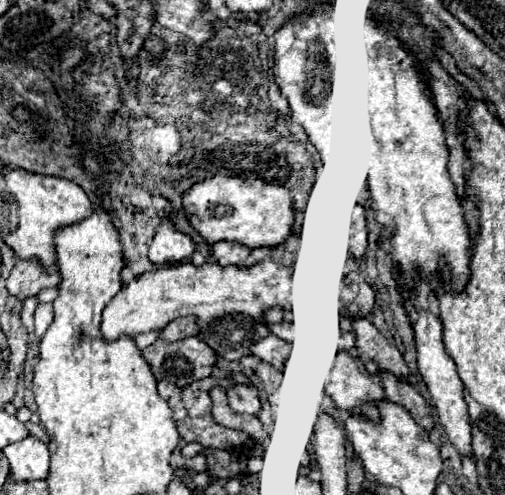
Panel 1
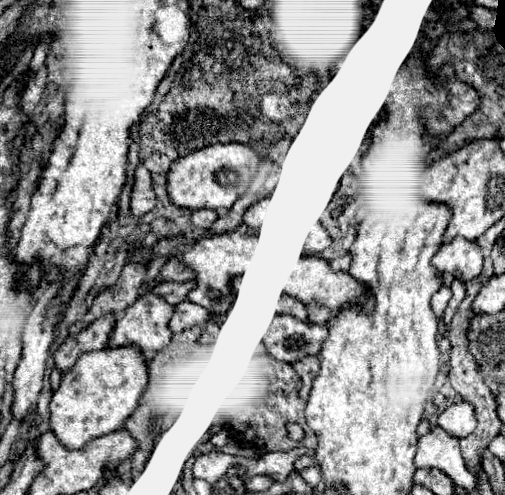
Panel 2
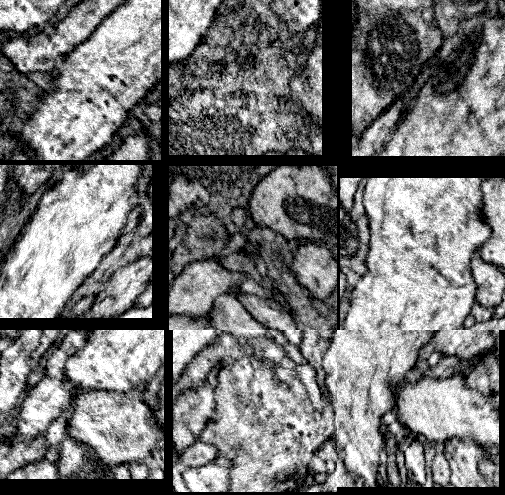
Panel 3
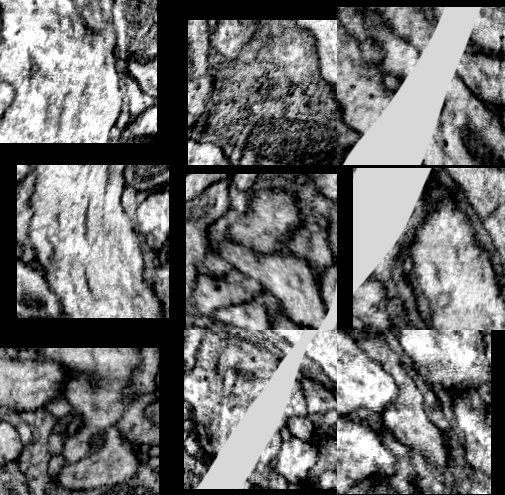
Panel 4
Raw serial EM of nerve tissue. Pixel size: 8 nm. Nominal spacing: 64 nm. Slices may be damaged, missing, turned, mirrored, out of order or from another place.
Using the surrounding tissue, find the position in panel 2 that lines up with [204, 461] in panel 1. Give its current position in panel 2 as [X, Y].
[283, 443]

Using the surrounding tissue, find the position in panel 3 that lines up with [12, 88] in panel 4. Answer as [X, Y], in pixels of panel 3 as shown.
[485, 182]

